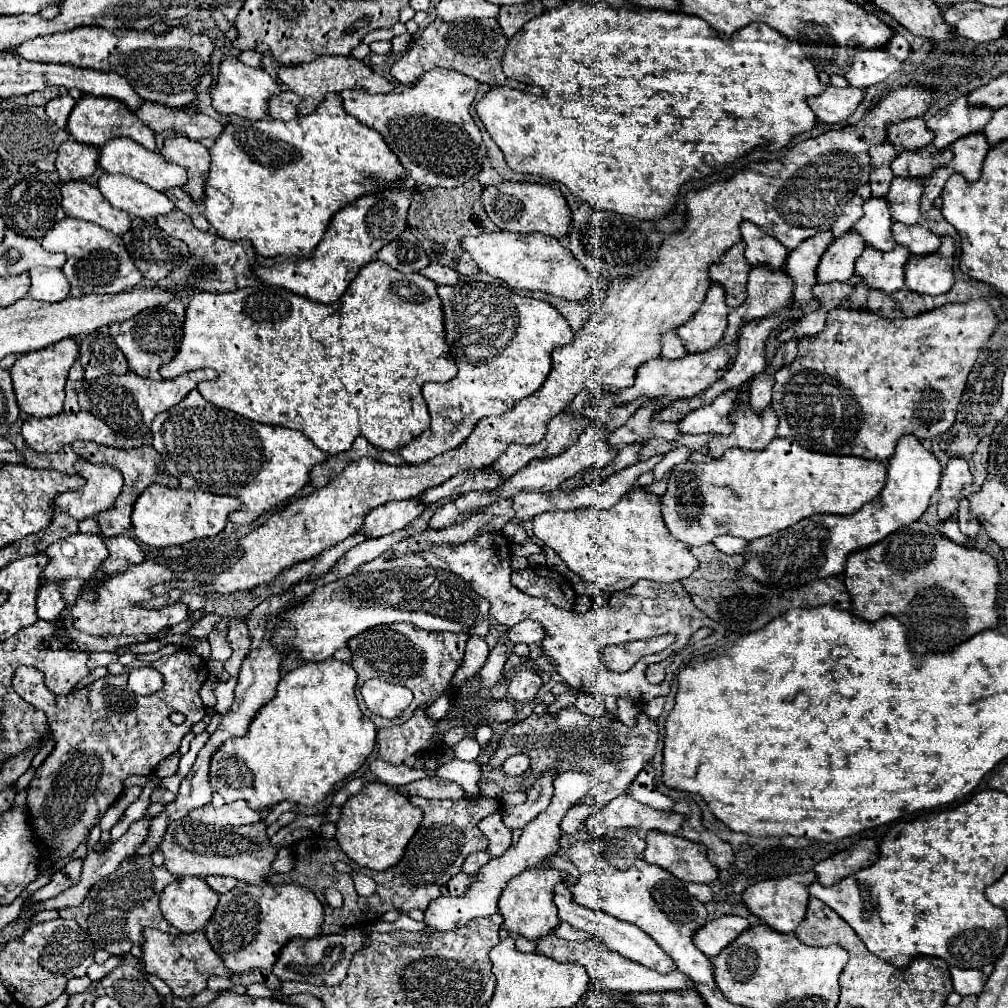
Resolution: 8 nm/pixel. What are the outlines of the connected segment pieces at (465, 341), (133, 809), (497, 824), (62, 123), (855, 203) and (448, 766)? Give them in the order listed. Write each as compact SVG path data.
M458 282L454 286L438 286L438 296L442 300L442 310L444 310L444 332L446 332L446 344L450 348L450 356L458 366L458 374L446 382L446 384L434 384L426 382L422 386L422 396L428 404L432 424L428 430L424 430L418 438L414 438L410 444L398 448L398 454L408 462L408 464L418 464L424 460L430 460L446 450L456 448L462 444L476 422L484 416L496 416L508 412L518 400L522 400L528 394L534 394L542 382L546 380L552 360L550 354L556 346L564 346L574 340L574 334L564 320L564 316L548 302L544 300L534 300L530 296L520 296L518 292L488 284L488 282Z
M150 782L150 784L146 784L144 786L144 792L142 792L142 796L134 802L134 804L130 804L128 806L128 810L124 812L124 816L118 820L118 824L110 830L110 836L112 836L112 840L118 840L126 830L128 830L128 826L134 822L134 820L140 820L144 814L146 814L146 810L148 810L148 800L150 800L150 792L154 790L154 788L160 788L156 782Z
M500 812L490 814L480 822L480 832L488 838L488 850L492 856L502 856L510 848L510 830L502 824Z
M62 94L62 96L52 98L44 108L46 108L46 114L50 116L50 120L54 120L60 128L66 128L66 124L68 124L68 116L70 116L74 104L76 104L76 100L74 100L72 96Z
M864 184L864 186L860 186L860 188L856 190L854 198L844 206L842 216L840 216L840 218L836 220L836 224L832 226L832 232L834 232L836 238L842 236L842 234L846 234L848 230L852 230L852 226L856 224L856 220L860 220L860 216L864 216L862 204L864 204L864 200L866 200L868 196L870 196L870 184Z
M454 758L454 760L446 762L446 764L440 764L438 770L436 770L436 776L460 784L466 798L476 800L480 796L478 782L482 778L482 764L478 760L460 762L460 760Z

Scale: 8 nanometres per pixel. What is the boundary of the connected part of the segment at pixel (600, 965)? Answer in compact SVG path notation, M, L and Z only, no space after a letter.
M554 934L540 938L540 954L552 956L560 962L576 962L582 964L588 972L588 978L594 986L610 992L678 992L678 990L694 990L696 984L690 976L682 974L680 970L674 970L670 974L658 974L642 964L636 964L634 960L628 960L620 956L618 952L610 950L600 938L588 938L584 942L568 942L560 940Z

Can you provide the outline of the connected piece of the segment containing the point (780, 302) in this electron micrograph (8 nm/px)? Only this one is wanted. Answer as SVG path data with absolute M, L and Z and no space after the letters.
M772 266L752 268L748 274L748 284L746 284L748 298L742 306L738 306L736 310L730 312L728 328L724 332L722 344L730 344L746 322L768 316L776 308L790 304L794 288L796 288L796 284L794 284L792 276L788 276L788 272L784 272L784 268L780 268L780 270L774 270Z

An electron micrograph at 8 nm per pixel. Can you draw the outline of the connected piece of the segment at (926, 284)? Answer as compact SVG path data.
M942 236L942 244L936 252L924 256L910 256L906 264L906 286L918 294L938 296L952 288L954 260L954 238Z

